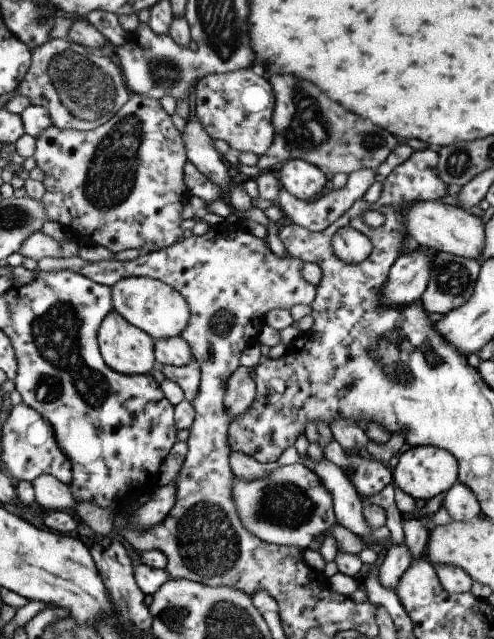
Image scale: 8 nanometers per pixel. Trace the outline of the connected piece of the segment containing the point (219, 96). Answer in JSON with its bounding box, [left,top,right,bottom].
[195,67,275,157]

